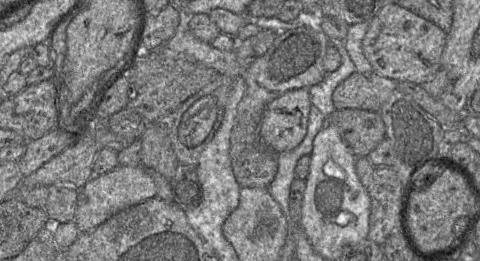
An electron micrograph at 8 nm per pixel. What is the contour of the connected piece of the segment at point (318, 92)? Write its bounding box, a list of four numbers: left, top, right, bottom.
[308,41,356,117]

